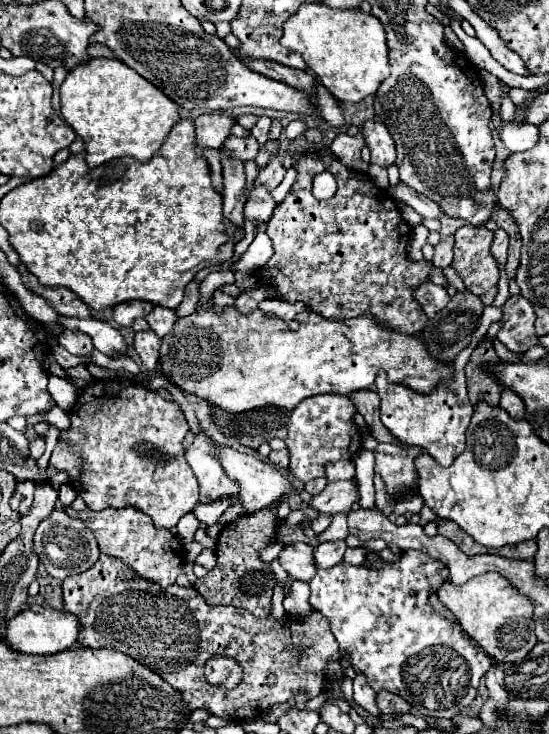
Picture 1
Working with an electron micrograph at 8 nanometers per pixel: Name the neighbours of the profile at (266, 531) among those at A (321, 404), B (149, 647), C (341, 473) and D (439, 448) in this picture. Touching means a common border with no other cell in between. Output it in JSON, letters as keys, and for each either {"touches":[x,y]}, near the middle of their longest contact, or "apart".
{"A":"apart","B":{"touches":[228,604]},"C":"apart","D":"apart"}

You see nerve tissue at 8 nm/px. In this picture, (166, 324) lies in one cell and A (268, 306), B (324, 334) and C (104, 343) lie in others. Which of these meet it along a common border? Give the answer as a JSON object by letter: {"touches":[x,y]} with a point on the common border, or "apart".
{"A":"apart","B":{"touches":[171,329]},"C":"apart"}

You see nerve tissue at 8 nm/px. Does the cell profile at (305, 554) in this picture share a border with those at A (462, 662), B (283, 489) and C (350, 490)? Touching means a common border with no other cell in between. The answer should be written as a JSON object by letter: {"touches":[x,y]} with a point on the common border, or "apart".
{"A":{"touches":[313,576]},"B":"apart","C":"apart"}

